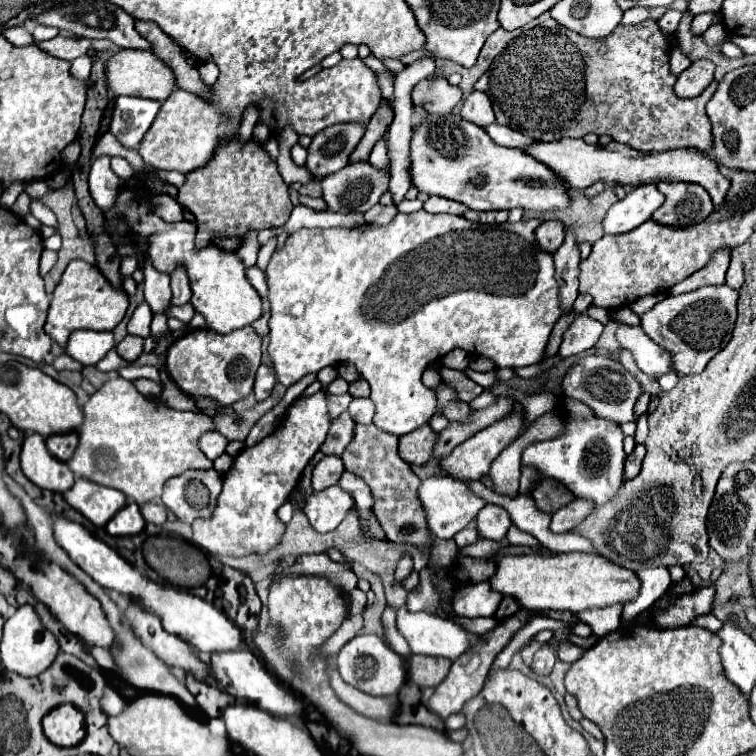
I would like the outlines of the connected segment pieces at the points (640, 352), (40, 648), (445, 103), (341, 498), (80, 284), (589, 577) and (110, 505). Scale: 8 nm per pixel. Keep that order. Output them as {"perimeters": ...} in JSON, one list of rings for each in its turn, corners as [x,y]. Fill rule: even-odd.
{"perimeters":[[[[623,324],[617,330],[617,340],[619,340],[621,348],[631,350],[637,366],[645,374],[659,378],[673,370],[669,352],[665,352],[665,348],[653,344],[653,340],[649,340],[649,336],[645,336],[645,332],[641,332],[641,326],[625,326]]],[[[33,606],[17,608],[17,612],[5,622],[3,642],[1,642],[1,656],[3,656],[3,664],[5,664],[7,670],[13,670],[21,676],[37,676],[53,664],[57,652],[59,652],[57,638],[41,626],[41,620],[35,614]]],[[[425,78],[413,88],[411,100],[425,112],[447,116],[461,102],[461,88],[451,86],[445,78]]],[[[329,486],[323,492],[311,494],[311,496],[303,496],[303,490],[295,490],[289,500],[293,500],[295,494],[299,494],[303,498],[301,510],[307,514],[311,526],[317,532],[335,530],[355,504],[351,494],[341,490],[339,486]]],[[[73,260],[59,284],[53,290],[53,300],[49,308],[49,316],[45,322],[45,332],[59,344],[65,346],[65,340],[73,330],[103,330],[111,332],[121,318],[125,316],[129,306],[129,298],[125,292],[117,292],[111,288],[111,284],[105,280],[105,276],[91,264],[83,260]],[[95,326],[107,326],[107,328],[95,328]]],[[[555,554],[555,556],[501,556],[495,560],[495,574],[489,578],[493,590],[503,596],[513,596],[523,608],[533,610],[569,610],[581,612],[589,608],[603,608],[615,602],[629,602],[639,592],[637,576],[599,554]]],[[[77,478],[73,488],[63,494],[63,500],[95,526],[105,526],[109,518],[113,518],[125,506],[123,492],[99,486],[87,478]]]]}

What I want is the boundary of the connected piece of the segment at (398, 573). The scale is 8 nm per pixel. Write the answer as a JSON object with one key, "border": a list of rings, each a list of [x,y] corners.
{"border":[[[403,556],[395,570],[395,586],[403,586],[403,580],[411,574],[411,570],[413,570],[413,560],[409,556]]]}

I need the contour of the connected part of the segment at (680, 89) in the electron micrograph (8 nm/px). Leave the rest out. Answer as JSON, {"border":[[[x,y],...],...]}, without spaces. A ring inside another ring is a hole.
{"border":[[[707,58],[695,60],[687,70],[683,70],[675,82],[675,94],[679,98],[695,98],[713,82],[715,64]]]}

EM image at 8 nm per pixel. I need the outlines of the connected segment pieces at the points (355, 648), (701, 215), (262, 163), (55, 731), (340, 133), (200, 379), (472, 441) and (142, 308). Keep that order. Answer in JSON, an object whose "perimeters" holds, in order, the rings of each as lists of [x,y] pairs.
{"perimeters":[[[[361,634],[361,636],[355,636],[351,642],[347,642],[337,654],[337,670],[347,684],[371,696],[397,694],[405,682],[403,658],[397,652],[393,652],[383,638],[375,634]]],[[[657,182],[659,192],[665,196],[661,208],[651,216],[657,224],[671,228],[689,228],[703,222],[711,212],[713,204],[705,188],[691,182]]],[[[237,136],[221,140],[217,152],[205,166],[185,174],[185,184],[177,192],[177,202],[199,222],[199,248],[207,246],[211,236],[243,236],[249,230],[279,228],[293,210],[289,188],[277,170],[277,162],[269,158],[261,142],[249,140],[241,144]]],[[[61,704],[43,718],[45,736],[57,746],[77,746],[85,738],[85,720],[73,704]]],[[[335,124],[319,132],[311,146],[307,148],[309,156],[305,168],[315,180],[321,180],[349,164],[349,152],[357,146],[357,140],[363,136],[365,128],[361,124]]],[[[247,326],[229,334],[219,334],[209,328],[189,330],[179,340],[171,342],[167,350],[167,372],[179,390],[191,398],[203,396],[219,404],[231,406],[233,402],[249,396],[257,368],[261,364],[261,336]]],[[[511,414],[511,416],[505,416],[501,420],[497,420],[495,424],[479,430],[477,434],[473,434],[469,440],[461,442],[451,454],[443,456],[439,460],[439,468],[451,476],[453,480],[459,480],[459,482],[471,482],[471,480],[479,480],[481,476],[487,476],[489,474],[489,466],[491,462],[499,456],[499,452],[503,448],[507,448],[519,434],[523,426],[523,414]]],[[[141,302],[141,304],[135,308],[135,312],[133,312],[133,316],[131,316],[129,324],[127,324],[129,334],[145,338],[145,352],[151,352],[151,350],[155,348],[155,340],[151,338],[151,332],[149,332],[151,320],[153,320],[151,308],[149,308],[145,302]]]]}

